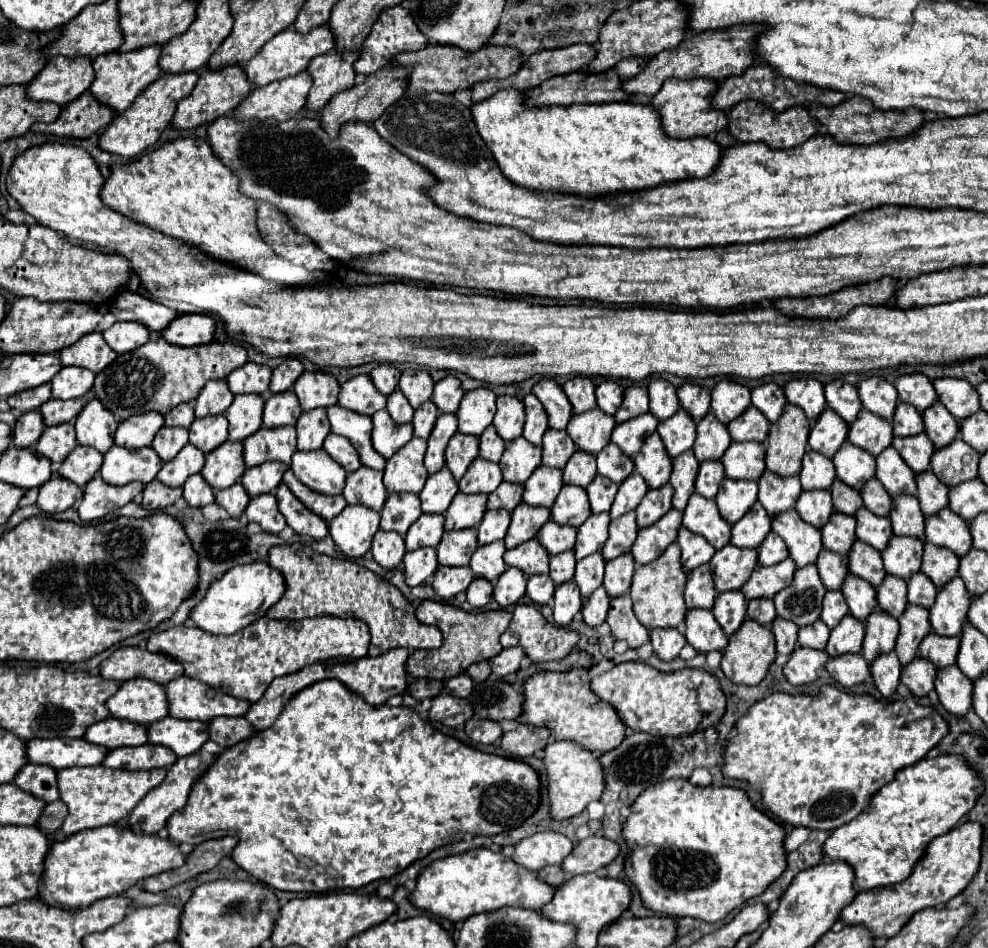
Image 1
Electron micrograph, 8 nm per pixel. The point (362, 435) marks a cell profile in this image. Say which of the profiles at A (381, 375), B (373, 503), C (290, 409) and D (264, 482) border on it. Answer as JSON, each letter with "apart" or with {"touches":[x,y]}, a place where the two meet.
{"A":"apart","B":{"touches":[372,468]},"C":"apart","D":"apart"}

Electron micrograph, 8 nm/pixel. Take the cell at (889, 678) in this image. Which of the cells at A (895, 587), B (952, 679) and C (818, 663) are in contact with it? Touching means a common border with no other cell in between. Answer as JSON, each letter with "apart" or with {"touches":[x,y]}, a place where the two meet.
{"A":"apart","B":"apart","C":"apart"}

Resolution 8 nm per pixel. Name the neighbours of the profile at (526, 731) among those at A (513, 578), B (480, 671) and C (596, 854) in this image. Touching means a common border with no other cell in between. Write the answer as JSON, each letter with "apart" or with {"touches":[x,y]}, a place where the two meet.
{"A":"apart","B":"apart","C":"apart"}

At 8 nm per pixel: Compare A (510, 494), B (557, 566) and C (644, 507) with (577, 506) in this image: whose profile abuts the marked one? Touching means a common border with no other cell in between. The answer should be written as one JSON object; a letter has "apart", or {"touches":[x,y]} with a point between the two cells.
{"A":"apart","B":"apart","C":"apart"}

